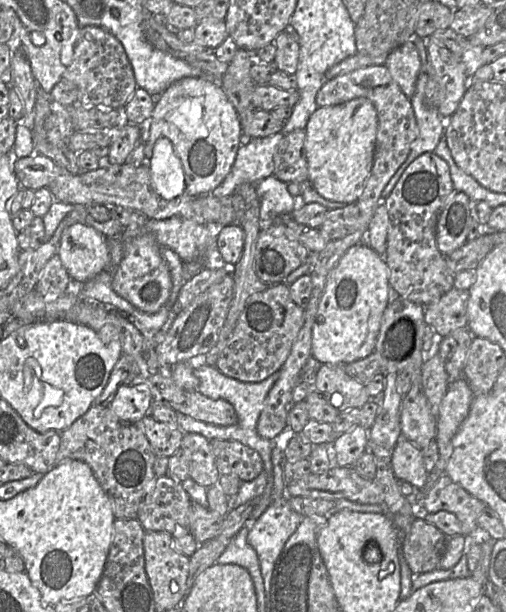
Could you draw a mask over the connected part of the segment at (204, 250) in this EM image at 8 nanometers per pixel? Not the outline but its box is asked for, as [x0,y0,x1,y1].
[122,216,224,269]

